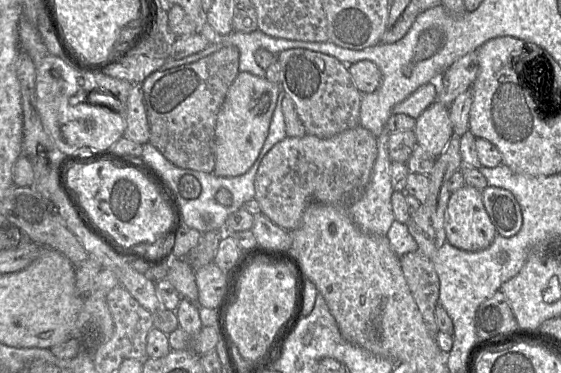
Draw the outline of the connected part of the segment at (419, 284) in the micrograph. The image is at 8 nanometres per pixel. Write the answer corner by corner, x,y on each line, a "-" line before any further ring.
453,135
445,150
436,159
433,170
428,175
429,194
427,200
421,204
415,213
410,215
406,223
409,233
418,244
418,249
415,252
410,252
400,257
401,268
409,289
417,303
428,330
435,338
439,331
435,312
438,305
440,282
433,260
437,255
438,250
447,241
445,215
452,194
448,188
448,180
463,164
460,154
460,139
461,137

